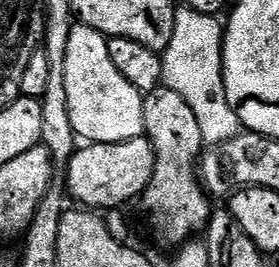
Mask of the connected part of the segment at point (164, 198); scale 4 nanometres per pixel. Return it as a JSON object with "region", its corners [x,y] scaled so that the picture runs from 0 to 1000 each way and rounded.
{"region":[[[570,322],[559,337],[520,348],[509,393],[516,397],[516,498],[527,524],[552,543],[552,648],[538,670],[538,693],[502,738],[502,764],[523,775],[566,884],[595,914],[649,921],[685,895],[692,869],[720,873],[753,835],[760,775],[738,745],[742,723],[728,693],[703,670],[703,618],[731,566],[724,506],[717,502],[717,457],[703,457],[703,427],[688,427],[688,397],[631,352],[631,337]]]}

